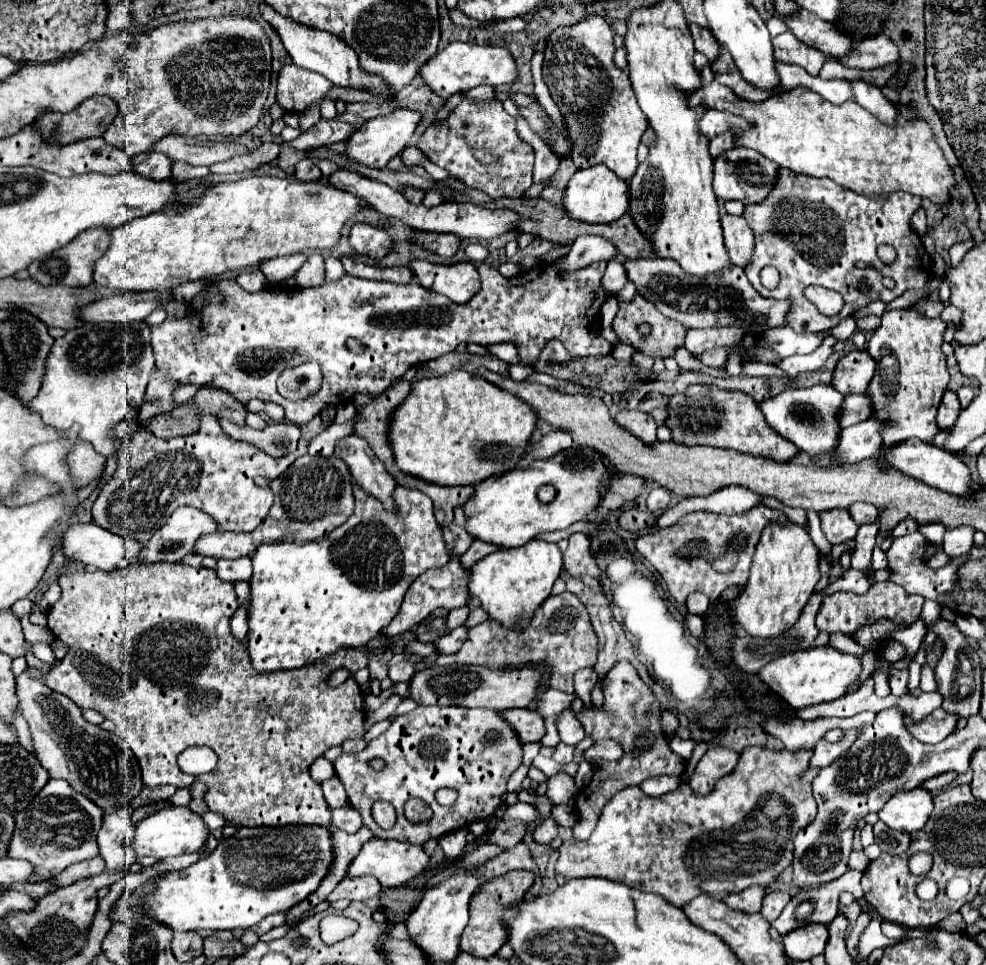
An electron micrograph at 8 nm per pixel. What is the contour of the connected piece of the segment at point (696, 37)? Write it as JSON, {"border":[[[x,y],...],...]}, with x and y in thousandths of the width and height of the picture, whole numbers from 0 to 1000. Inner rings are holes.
{"border":[[[701,26],[699,30],[701,30],[703,42],[705,42],[705,51],[709,55],[713,55],[719,61],[719,65],[723,65],[723,61],[729,59],[731,51],[729,51],[729,45],[725,45],[725,38],[721,36],[721,32],[719,30],[713,30],[709,26]]]}

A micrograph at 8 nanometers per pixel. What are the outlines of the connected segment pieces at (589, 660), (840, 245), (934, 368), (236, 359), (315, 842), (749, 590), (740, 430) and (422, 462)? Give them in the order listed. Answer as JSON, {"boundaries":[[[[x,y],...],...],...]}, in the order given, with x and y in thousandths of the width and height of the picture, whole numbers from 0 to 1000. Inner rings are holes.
{"boundaries":[[[[577,612],[569,617],[559,617],[551,623],[551,629],[543,633],[539,646],[532,652],[506,650],[502,644],[492,644],[476,652],[476,660],[470,670],[459,679],[447,679],[441,689],[472,687],[472,689],[492,689],[492,691],[528,691],[532,687],[543,687],[555,695],[557,710],[561,714],[581,718],[581,699],[591,691],[601,691],[608,670],[597,644],[597,635],[591,625]]],[[[794,173],[790,175],[786,196],[792,196],[790,219],[782,219],[782,208],[786,208],[786,204],[756,212],[754,225],[766,241],[766,260],[762,273],[758,273],[756,277],[756,283],[762,295],[774,308],[804,312],[802,322],[798,324],[798,335],[808,345],[841,343],[853,331],[863,328],[867,322],[881,316],[883,312],[894,310],[902,314],[920,299],[938,297],[940,291],[946,287],[946,283],[942,281],[944,268],[936,258],[932,244],[922,235],[924,223],[934,215],[932,204],[910,198],[902,206],[881,206],[867,198],[859,198],[849,190],[843,190],[841,185],[818,183]],[[894,252],[906,254],[910,258],[910,268],[904,275],[891,273],[889,256]],[[778,275],[784,275],[792,283],[788,299],[776,299],[770,291],[770,283]],[[896,285],[908,291],[906,299],[896,297]],[[820,295],[835,295],[853,304],[857,310],[855,320],[845,328],[835,326],[814,306],[816,297]],[[873,295],[879,295],[881,299],[873,302]]],[[[928,318],[906,320],[894,326],[894,337],[879,353],[879,364],[889,374],[887,391],[879,403],[887,424],[885,432],[904,434],[904,440],[896,445],[894,469],[922,453],[944,457],[952,447],[948,438],[950,422],[962,397],[960,374],[954,364],[958,341],[960,337],[952,328],[938,328]]],[[[608,270],[583,281],[567,281],[563,279],[563,275],[549,275],[514,289],[496,273],[488,273],[488,302],[470,316],[455,312],[451,306],[433,302],[423,291],[413,295],[401,295],[392,291],[372,291],[350,285],[342,293],[317,299],[299,299],[295,304],[289,304],[285,297],[281,297],[253,304],[246,302],[236,289],[224,289],[220,293],[220,302],[226,306],[226,314],[216,306],[218,299],[210,299],[210,318],[206,322],[192,324],[188,331],[182,333],[169,328],[163,337],[153,339],[153,358],[157,364],[157,376],[177,395],[186,399],[200,397],[204,401],[224,401],[244,418],[251,418],[253,413],[283,418],[289,424],[291,436],[307,440],[330,422],[356,416],[358,407],[388,407],[397,401],[397,397],[405,395],[405,391],[415,380],[457,366],[468,355],[484,355],[490,360],[504,355],[520,355],[528,366],[528,376],[532,378],[541,378],[559,351],[569,353],[581,370],[618,368],[622,358],[612,351],[608,343],[608,322],[612,316],[612,304],[616,304],[610,293],[614,275],[614,270]],[[352,351],[362,351],[370,360],[368,366],[360,370],[360,366],[356,366],[352,360]],[[311,372],[322,374],[326,378],[328,397],[324,405],[305,416],[293,416],[285,411],[279,405],[279,395],[285,384],[289,380],[303,378]]],[[[244,857],[238,865],[222,872],[220,880],[186,903],[167,905],[155,911],[159,923],[149,930],[149,944],[155,952],[171,959],[177,965],[202,963],[251,963],[261,959],[267,950],[283,944],[293,944],[297,938],[309,934],[322,923],[338,896],[336,857]]],[[[798,540],[796,544],[782,542],[778,550],[774,550],[772,561],[768,563],[768,571],[762,585],[762,598],[747,619],[745,641],[747,646],[764,660],[790,660],[798,654],[806,641],[810,641],[816,625],[827,612],[831,602],[831,569],[823,561],[820,552]]],[[[703,399],[695,409],[685,409],[678,416],[676,442],[683,447],[683,457],[693,461],[721,461],[745,465],[760,472],[772,472],[786,478],[802,478],[810,465],[786,449],[774,434],[770,420],[752,405],[733,405],[729,401]]],[[[457,384],[447,391],[423,393],[413,413],[403,422],[395,447],[401,480],[411,490],[443,503],[482,503],[498,492],[510,492],[522,486],[522,480],[532,472],[537,455],[545,442],[547,430],[530,418],[530,413],[494,397],[474,384]]]]}

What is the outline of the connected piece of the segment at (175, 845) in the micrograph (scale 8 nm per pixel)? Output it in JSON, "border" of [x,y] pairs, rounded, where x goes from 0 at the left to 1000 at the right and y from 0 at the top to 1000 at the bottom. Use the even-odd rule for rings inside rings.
{"border":[[[171,836],[171,838],[157,840],[151,847],[147,847],[143,853],[139,853],[137,867],[131,874],[131,878],[137,888],[153,886],[159,892],[163,892],[167,888],[180,888],[186,884],[202,882],[210,874],[210,867],[212,867],[212,859],[206,853],[204,845],[196,842],[192,836]]]}

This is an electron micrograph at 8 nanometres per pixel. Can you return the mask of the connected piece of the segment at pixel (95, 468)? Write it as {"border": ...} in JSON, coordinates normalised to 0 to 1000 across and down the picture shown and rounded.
{"border":[[[76,459],[72,472],[70,472],[70,484],[74,494],[80,503],[88,503],[102,494],[106,486],[106,478],[98,467],[92,463],[92,459]]]}

